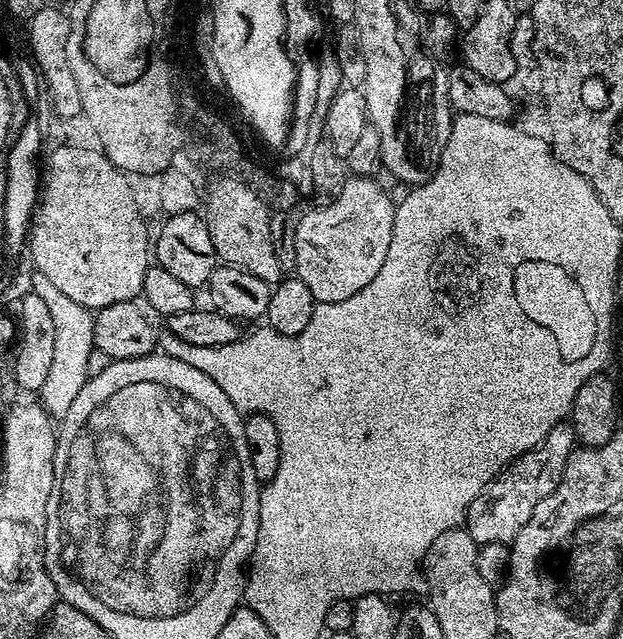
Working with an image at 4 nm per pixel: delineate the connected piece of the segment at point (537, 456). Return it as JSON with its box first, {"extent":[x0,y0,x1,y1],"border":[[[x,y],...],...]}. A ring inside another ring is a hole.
{"extent":[466,421,577,545],"border":[[[565,421],[554,425],[550,433],[534,449],[522,453],[513,463],[508,464],[495,479],[491,479],[474,497],[468,510],[466,529],[470,537],[474,537],[477,545],[481,543],[511,544],[513,539],[522,533],[522,525],[530,521],[530,513],[538,509],[538,501],[550,497],[554,489],[558,489],[558,481],[562,481],[562,473],[566,469],[566,461],[577,446],[576,430],[571,422]]]}

